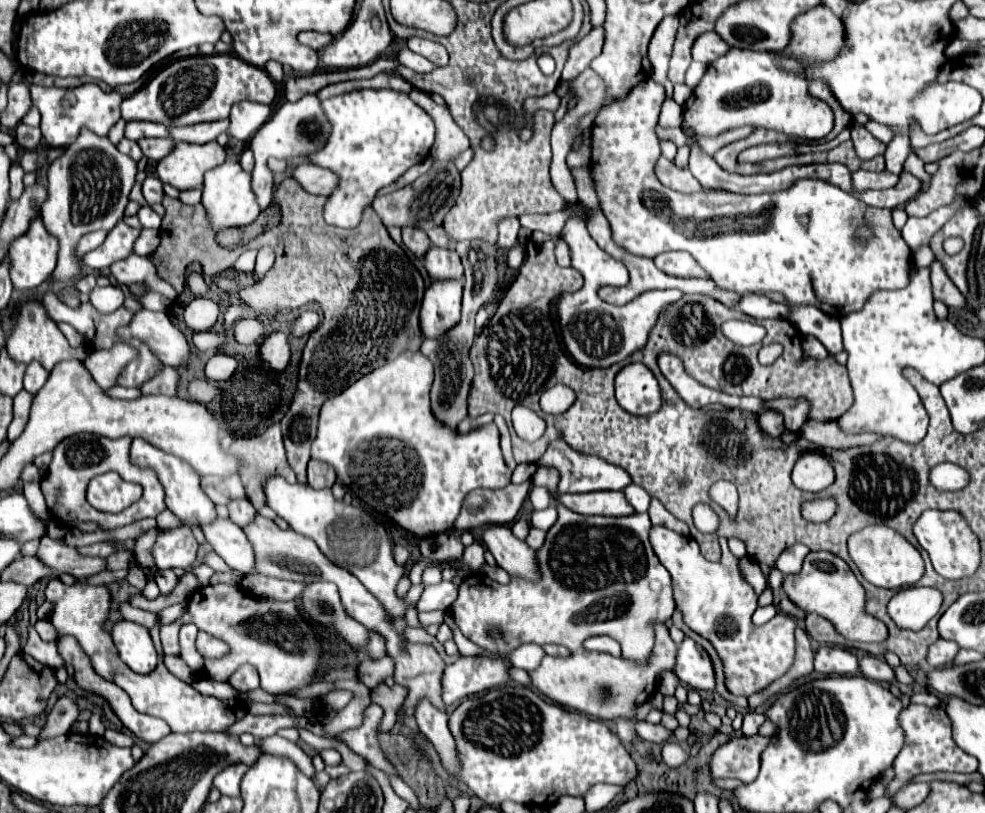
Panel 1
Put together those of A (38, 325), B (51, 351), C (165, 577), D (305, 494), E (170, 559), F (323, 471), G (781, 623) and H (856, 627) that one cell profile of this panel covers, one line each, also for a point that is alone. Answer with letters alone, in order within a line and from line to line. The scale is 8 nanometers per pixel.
A B
C
D
E
F
G
H

